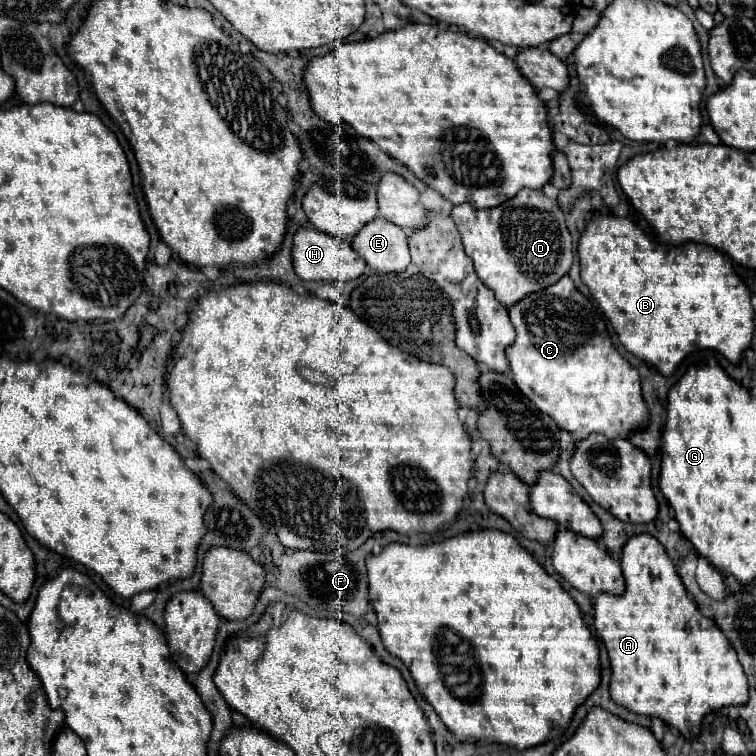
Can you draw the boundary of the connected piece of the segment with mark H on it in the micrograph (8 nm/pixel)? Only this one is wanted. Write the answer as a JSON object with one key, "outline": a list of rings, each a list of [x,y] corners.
{"outline":[[[298,229],[292,245],[292,263],[298,277],[306,281],[352,281],[364,273],[364,259],[352,251],[350,243],[342,237],[326,235],[316,229]]]}

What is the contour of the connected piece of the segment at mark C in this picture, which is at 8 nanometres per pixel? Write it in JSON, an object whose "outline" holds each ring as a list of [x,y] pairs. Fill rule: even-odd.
{"outline":[[[564,275],[558,283],[530,293],[510,307],[510,321],[516,329],[516,339],[506,347],[510,371],[520,391],[546,415],[550,415],[560,429],[574,433],[576,439],[588,435],[626,437],[634,423],[642,423],[646,405],[642,403],[638,371],[614,349],[606,325],[592,301],[588,301]]]}

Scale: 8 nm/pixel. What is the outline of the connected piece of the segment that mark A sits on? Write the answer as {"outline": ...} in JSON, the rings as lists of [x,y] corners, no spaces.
{"outline":[[[646,533],[630,537],[622,547],[620,565],[626,581],[624,593],[602,593],[594,601],[596,635],[604,641],[610,657],[610,695],[618,705],[638,715],[658,717],[682,731],[682,735],[694,737],[698,735],[702,717],[708,711],[724,705],[744,705],[748,699],[748,683],[736,651],[730,647],[730,641],[722,635],[722,631],[718,631],[716,623],[698,611],[698,605],[686,593],[658,539]]]}

